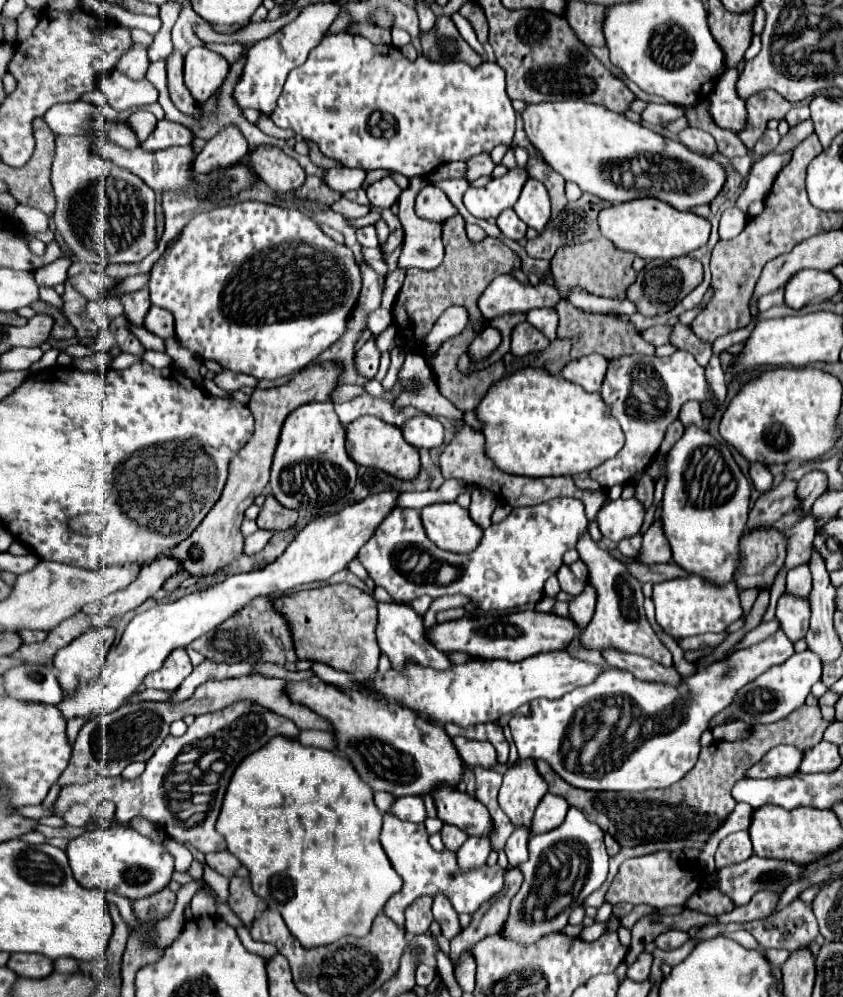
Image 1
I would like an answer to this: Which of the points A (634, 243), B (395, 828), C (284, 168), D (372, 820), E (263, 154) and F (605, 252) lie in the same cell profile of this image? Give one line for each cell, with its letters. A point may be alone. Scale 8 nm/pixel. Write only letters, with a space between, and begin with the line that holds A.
A
B
C E
D
F

